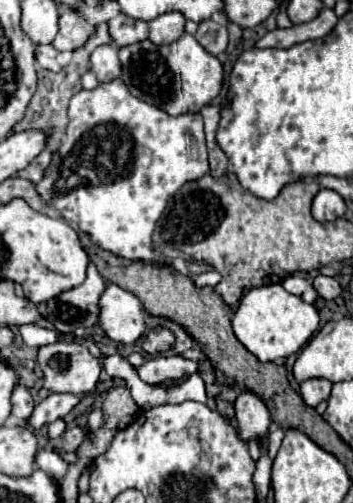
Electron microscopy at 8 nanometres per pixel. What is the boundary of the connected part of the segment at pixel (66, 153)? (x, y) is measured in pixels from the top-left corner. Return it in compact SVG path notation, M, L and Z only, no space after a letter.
M121 78L99 84L95 90L81 90L71 98L69 124L63 144L53 156L45 176L37 184L49 208L55 208L73 228L87 232L103 250L129 260L147 260L167 264L151 250L151 234L155 222L163 214L169 198L189 180L199 180L209 172L207 148L203 134L203 118L199 112L185 116L169 116L153 104L137 100L123 84Z

